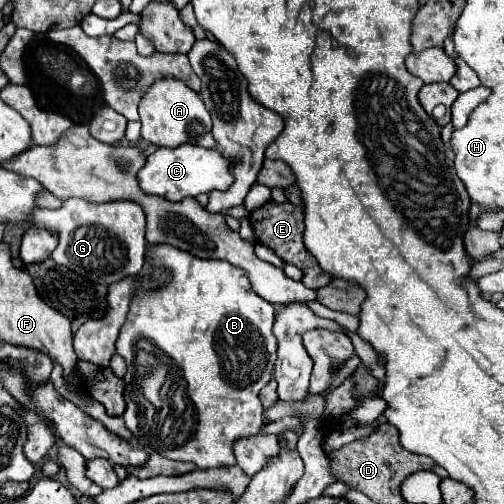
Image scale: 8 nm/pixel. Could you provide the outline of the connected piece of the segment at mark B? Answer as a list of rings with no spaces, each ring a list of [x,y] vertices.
[[[153,245],[153,247],[149,247],[149,255],[153,257],[153,267],[171,269],[173,279],[163,289],[151,291],[147,287],[141,287],[139,293],[133,297],[133,305],[129,307],[127,321],[121,327],[121,335],[117,339],[117,353],[127,363],[127,375],[125,375],[127,409],[123,413],[123,421],[125,421],[127,429],[137,437],[137,443],[143,449],[155,451],[155,453],[159,453],[167,459],[193,461],[199,469],[209,469],[209,467],[219,467],[219,465],[235,465],[235,457],[233,457],[233,451],[231,451],[233,441],[239,439],[239,437],[257,435],[257,431],[263,425],[263,419],[261,419],[263,405],[259,401],[259,391],[273,377],[273,365],[275,365],[275,359],[277,359],[277,337],[273,333],[275,307],[269,301],[261,299],[257,293],[253,293],[253,287],[249,285],[249,275],[245,273],[245,269],[237,269],[235,265],[229,265],[227,261],[197,259],[197,257],[193,257],[185,251],[179,251],[171,245]]]

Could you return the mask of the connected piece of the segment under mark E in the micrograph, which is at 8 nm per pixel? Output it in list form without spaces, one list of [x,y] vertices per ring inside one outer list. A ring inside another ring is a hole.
[[[273,201],[265,203],[259,211],[253,211],[249,215],[249,221],[253,225],[255,237],[259,243],[267,245],[277,257],[281,257],[285,263],[291,263],[303,271],[303,285],[309,289],[319,289],[331,281],[331,277],[319,267],[315,257],[305,249],[303,245],[303,209],[295,207],[291,203],[277,205]]]

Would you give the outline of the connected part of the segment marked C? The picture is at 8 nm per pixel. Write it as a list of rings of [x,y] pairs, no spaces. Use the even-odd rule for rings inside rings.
[[[185,143],[177,149],[159,147],[155,153],[147,157],[145,165],[137,173],[137,179],[139,179],[139,187],[147,195],[159,195],[173,203],[185,197],[195,197],[199,193],[227,189],[233,181],[233,177],[229,175],[229,161],[225,161],[217,149],[205,149],[191,143]]]

